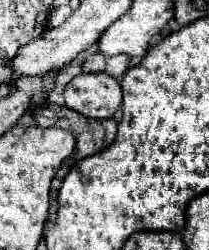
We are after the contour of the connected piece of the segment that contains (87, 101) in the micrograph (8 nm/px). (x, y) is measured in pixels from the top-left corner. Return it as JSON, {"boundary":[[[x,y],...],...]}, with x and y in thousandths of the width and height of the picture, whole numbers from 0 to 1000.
{"boundary":[[[388,296],[311,352],[311,416],[416,472],[541,472],[579,424],[579,336],[522,296]]]}

